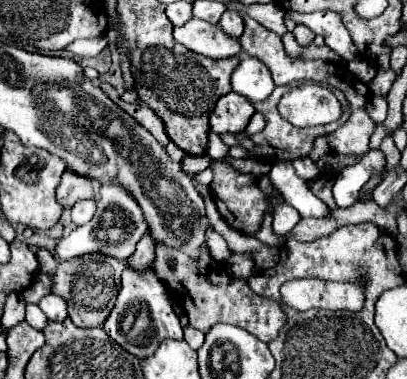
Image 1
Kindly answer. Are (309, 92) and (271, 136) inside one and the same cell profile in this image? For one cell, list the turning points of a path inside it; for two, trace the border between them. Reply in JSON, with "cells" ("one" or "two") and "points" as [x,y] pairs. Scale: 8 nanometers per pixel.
{"cells":"two","points":[[291,89],[280,99],[278,111],[292,125],[304,128],[327,125],[342,118],[342,105],[328,86]]}

